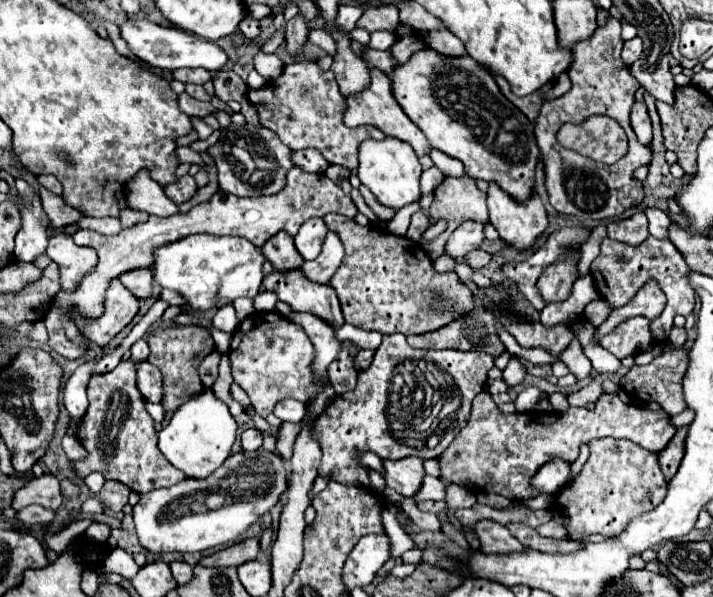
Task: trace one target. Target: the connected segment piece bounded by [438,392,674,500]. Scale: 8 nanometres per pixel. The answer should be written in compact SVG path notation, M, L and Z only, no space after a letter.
M480 392L472 402L472 414L468 424L456 434L452 444L438 458L440 478L464 488L474 488L476 492L494 492L510 500L526 500L538 492L530 486L530 478L536 470L560 456L568 462L578 458L578 448L582 442L594 438L612 436L628 438L646 450L660 452L674 436L670 416L664 412L652 412L644 406L624 404L614 394L602 394L598 398L596 410L568 408L566 412L514 412L504 414L494 404L488 392Z

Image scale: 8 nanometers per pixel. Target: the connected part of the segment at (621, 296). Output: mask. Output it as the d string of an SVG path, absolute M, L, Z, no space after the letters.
M604 238L600 242L600 256L594 258L590 272L594 276L596 282L596 290L600 294L602 300L606 300L610 304L610 308L618 308L624 306L626 302L632 300L632 296L636 294L636 290L648 280L648 278L656 278L658 286L662 288L662 292L666 294L668 302L664 312L650 320L650 332L654 336L654 340L662 342L668 338L670 334L670 326L676 314L688 316L694 310L694 290L688 286L688 280L684 278L686 274L686 260L680 254L680 250L676 246L672 246L672 242L658 242L656 238L648 238L644 240L640 246L630 246L624 242L616 242L612 238Z

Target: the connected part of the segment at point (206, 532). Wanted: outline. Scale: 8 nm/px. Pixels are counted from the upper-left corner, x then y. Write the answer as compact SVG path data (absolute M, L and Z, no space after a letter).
M240 450L236 454L230 454L224 460L224 464L218 470L214 470L208 478L186 478L184 482L178 482L170 488L158 488L148 494L140 494L138 504L132 508L132 516L134 516L134 524L136 524L136 532L138 532L142 548L150 552L202 552L202 550L238 540L262 514L270 512L272 506L284 494L284 478L288 478L286 472L282 470L280 454L272 454L272 458L268 458L268 462L272 462L272 470L278 470L278 468L280 470L276 472L276 486L272 486L272 494L268 494L264 502L236 502L232 506L222 506L220 510L214 510L214 512L182 514L180 518L178 518L178 510L172 510L172 506L176 506L176 502L182 502L184 496L196 494L196 490L212 490L212 486L216 486L216 482L224 478L228 470L236 470L240 462L248 462L248 454L252 452Z

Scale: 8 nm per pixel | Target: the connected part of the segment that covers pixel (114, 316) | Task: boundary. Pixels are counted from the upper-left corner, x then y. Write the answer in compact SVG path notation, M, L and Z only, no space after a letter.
M118 278L110 280L106 290L104 314L94 320L86 320L82 316L76 318L80 330L98 346L106 346L138 312L138 298L126 290Z

